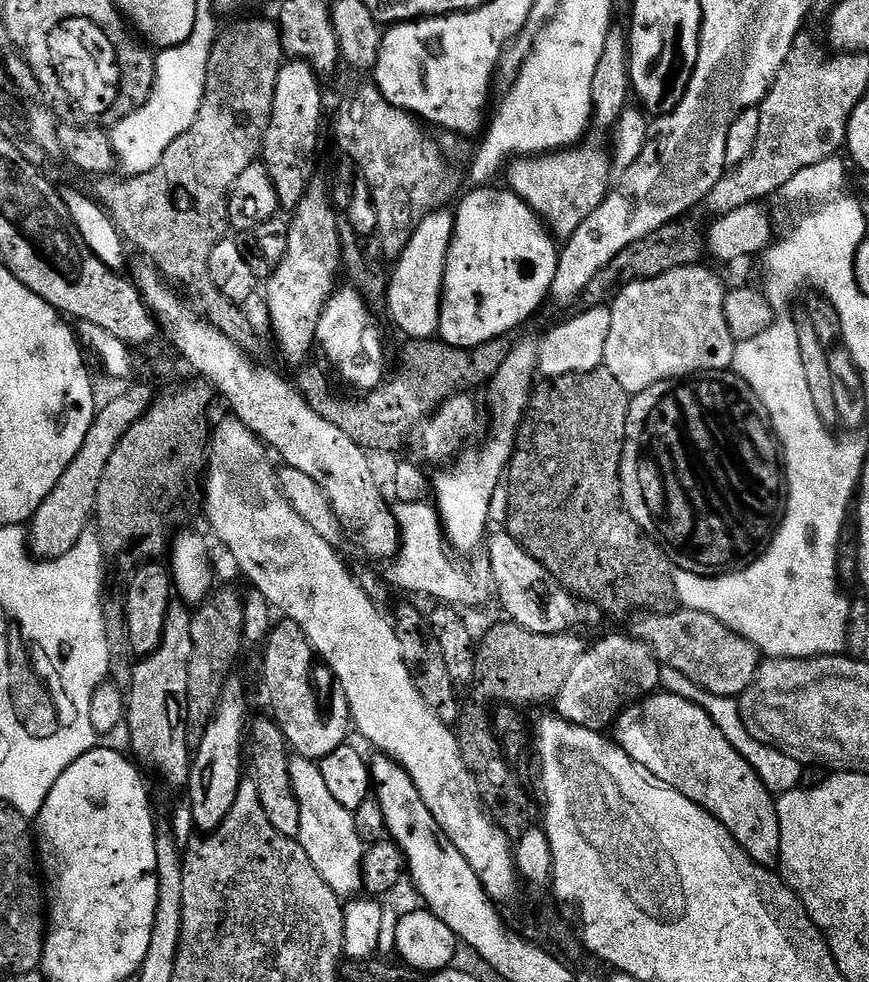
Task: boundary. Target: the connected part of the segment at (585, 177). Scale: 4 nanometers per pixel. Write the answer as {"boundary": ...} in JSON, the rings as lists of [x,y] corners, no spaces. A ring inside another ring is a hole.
{"boundary":[[[584,146],[544,154],[539,158],[520,158],[507,169],[507,187],[536,211],[548,231],[556,238],[573,236],[578,226],[582,226],[582,222],[586,222],[586,218],[590,218],[590,214],[594,214],[594,210],[604,204],[610,191],[608,175],[613,165],[609,153],[607,156],[596,148],[580,147]]]}

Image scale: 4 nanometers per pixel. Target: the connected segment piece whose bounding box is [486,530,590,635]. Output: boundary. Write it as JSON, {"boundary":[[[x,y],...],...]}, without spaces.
{"boundary":[[[497,531],[496,537],[487,545],[486,551],[492,555],[492,576],[500,587],[500,600],[507,614],[518,627],[535,635],[562,635],[579,629],[579,624],[588,620],[587,603],[576,599],[550,575],[507,531]]]}

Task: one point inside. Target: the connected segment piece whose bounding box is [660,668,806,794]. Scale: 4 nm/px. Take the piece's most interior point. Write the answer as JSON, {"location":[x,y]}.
{"location":[780,773]}

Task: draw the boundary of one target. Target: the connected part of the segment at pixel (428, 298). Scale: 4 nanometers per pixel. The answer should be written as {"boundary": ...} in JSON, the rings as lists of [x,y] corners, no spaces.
{"boundary":[[[433,210],[417,224],[408,238],[408,245],[399,253],[400,262],[391,271],[387,313],[405,332],[408,340],[431,340],[439,333],[441,305],[444,303],[444,275],[456,217],[452,212]]]}

